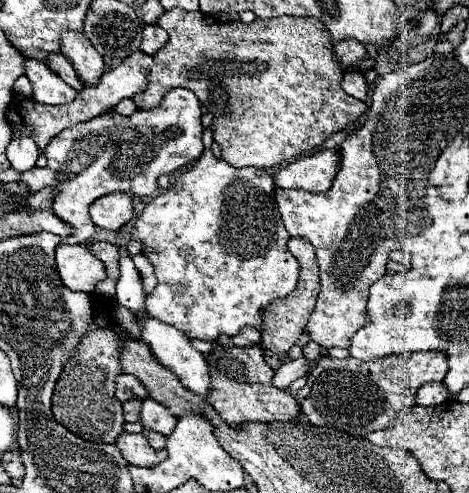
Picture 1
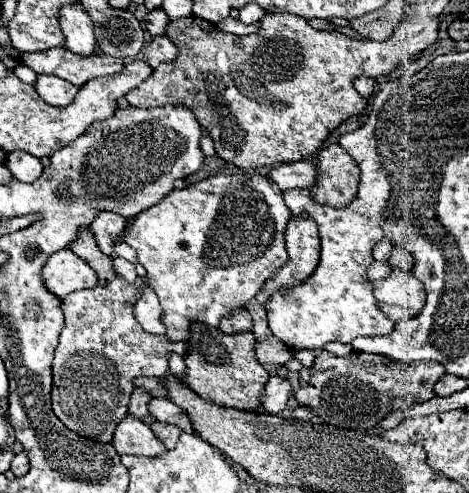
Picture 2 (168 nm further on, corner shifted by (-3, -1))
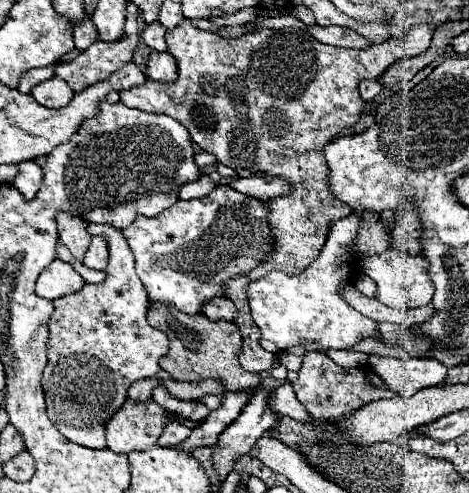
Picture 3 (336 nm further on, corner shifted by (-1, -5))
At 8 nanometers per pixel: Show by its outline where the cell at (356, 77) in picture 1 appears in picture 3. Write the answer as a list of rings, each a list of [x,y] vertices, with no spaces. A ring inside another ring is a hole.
[[[360,81],[360,95],[364,101],[374,99],[380,91],[382,91],[382,83],[380,81]]]

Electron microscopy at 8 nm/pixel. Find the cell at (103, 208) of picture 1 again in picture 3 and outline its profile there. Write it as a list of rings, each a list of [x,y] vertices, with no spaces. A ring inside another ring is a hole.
[[[94,235],[88,253],[84,255],[82,261],[90,269],[106,269],[108,265],[108,241],[102,235]]]

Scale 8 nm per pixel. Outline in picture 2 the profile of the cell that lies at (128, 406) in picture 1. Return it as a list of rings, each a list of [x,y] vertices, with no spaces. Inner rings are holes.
[[[134,389],[132,397],[130,397],[130,405],[128,405],[130,413],[138,419],[144,419],[146,415],[150,415],[148,401],[150,401],[150,393],[146,393],[144,389]]]

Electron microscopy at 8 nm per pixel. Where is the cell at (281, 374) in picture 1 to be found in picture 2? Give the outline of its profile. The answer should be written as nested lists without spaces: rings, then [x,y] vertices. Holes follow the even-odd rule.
[[[270,377],[260,397],[260,411],[266,415],[280,415],[286,409],[286,401],[292,395],[292,385],[286,377]]]

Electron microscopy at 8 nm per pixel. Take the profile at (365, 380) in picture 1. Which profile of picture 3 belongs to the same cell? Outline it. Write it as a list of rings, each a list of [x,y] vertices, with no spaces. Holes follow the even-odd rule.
[[[308,351],[304,363],[298,371],[298,381],[292,383],[296,397],[308,409],[308,413],[318,421],[338,421],[356,409],[384,397],[394,397],[396,393],[374,373],[374,369],[366,365],[356,365],[352,369],[344,369],[336,365],[324,351]]]

